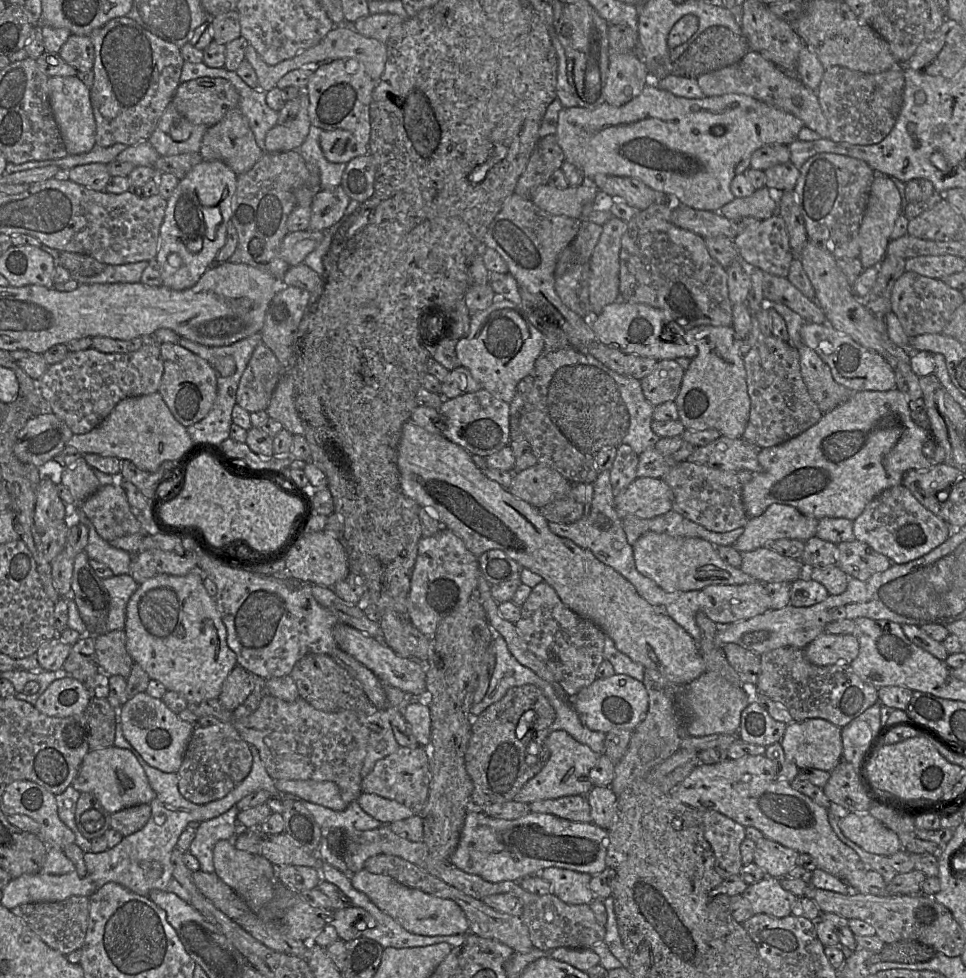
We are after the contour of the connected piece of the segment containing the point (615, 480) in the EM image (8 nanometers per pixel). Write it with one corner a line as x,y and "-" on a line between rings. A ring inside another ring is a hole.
620,444
616,448
615,458
609,470
610,484
613,495
623,491
636,477
638,455
630,446

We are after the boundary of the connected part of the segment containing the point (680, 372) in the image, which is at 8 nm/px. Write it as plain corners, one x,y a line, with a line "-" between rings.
675,360
658,361
650,374
640,380
645,399
657,406
676,399
685,370

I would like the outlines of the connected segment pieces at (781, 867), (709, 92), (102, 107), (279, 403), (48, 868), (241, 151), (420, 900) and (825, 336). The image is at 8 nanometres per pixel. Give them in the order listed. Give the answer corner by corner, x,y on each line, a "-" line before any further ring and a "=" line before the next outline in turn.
762,838
755,842
753,863
760,867
767,876
786,877
790,870
797,866
799,853
788,847
=
749,51
740,61
717,71
709,72
696,79
706,97
725,94
743,94
760,102
783,110
800,119
805,127
828,139
828,121
822,111
816,92
806,87
795,75
790,75
766,60
759,53
=
128,16
112,18
102,27
95,29
90,38
95,48
92,68
94,83
90,88
90,100
96,123
96,144
102,147
117,143
131,146
148,141
181,83
180,77
185,62
181,49
147,31
=
284,373
279,380
265,410
269,418
282,424
295,435
304,435
304,428
295,406
295,383
290,373
=
48,848
46,859
41,870
36,874
24,874
13,878
2,889
1,903
8,910
21,904
36,902
59,902
71,896
90,897
97,891
90,874
81,877
73,863
64,855
59,848
=
237,107
218,123
208,126
199,154
203,160
222,161
240,175
249,171
264,152
256,143
247,118
=
366,869
351,876
355,889
367,895
382,911
394,918
403,928
422,936
466,935
469,922
460,906
452,900
442,899
421,890
402,885
390,876
374,874
=
806,322
801,327
800,334
803,344
815,351
829,366
834,380
851,392
888,391
896,387
895,374
882,355
862,346
851,336
838,331
828,322
824,324

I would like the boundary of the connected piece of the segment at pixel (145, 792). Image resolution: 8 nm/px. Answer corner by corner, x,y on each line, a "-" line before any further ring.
114,746
86,754
71,786
79,792
93,794
109,814
140,804
150,804
155,798
155,792
136,756
129,750

